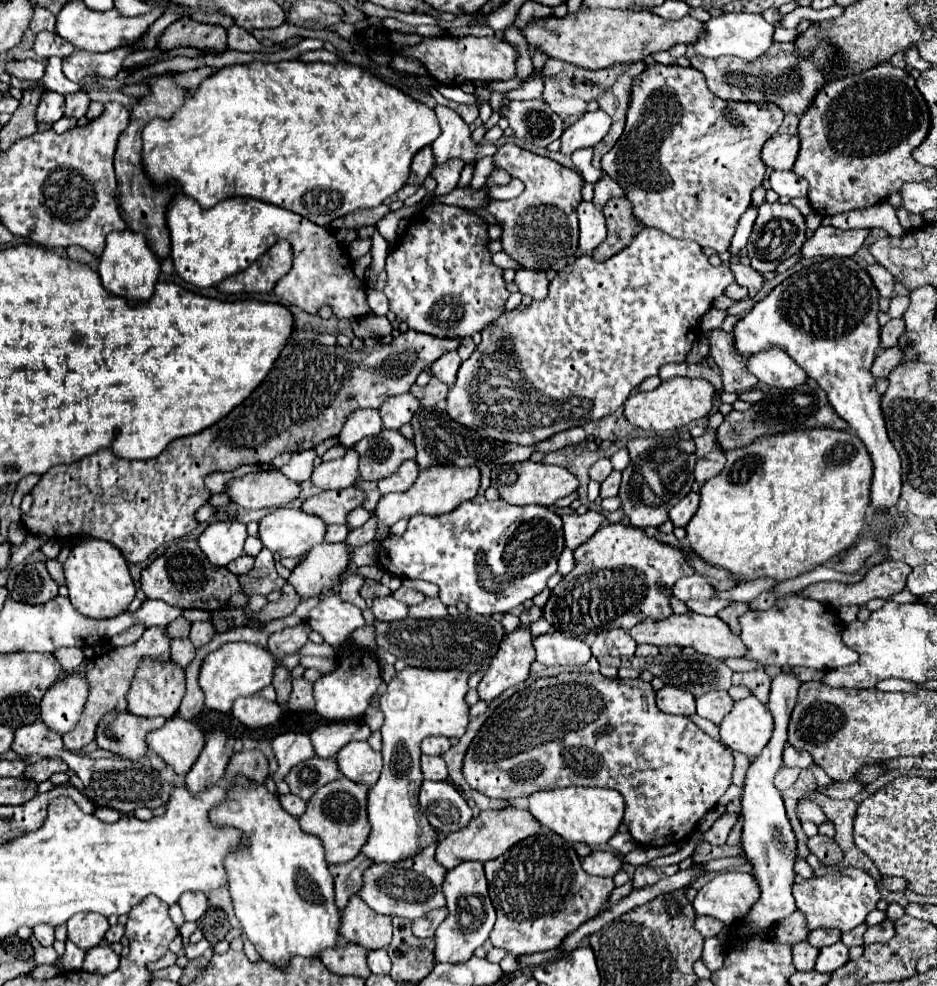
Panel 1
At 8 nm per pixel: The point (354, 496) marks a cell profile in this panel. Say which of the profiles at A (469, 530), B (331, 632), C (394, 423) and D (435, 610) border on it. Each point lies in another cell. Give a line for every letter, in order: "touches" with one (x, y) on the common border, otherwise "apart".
A: apart
B: apart
C: apart
D: apart

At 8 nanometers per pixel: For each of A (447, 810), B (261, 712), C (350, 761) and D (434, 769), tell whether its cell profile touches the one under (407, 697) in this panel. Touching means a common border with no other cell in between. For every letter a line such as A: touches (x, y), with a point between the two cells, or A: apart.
A: touches (420, 804)
B: apart
C: touches (380, 770)
D: touches (420, 767)

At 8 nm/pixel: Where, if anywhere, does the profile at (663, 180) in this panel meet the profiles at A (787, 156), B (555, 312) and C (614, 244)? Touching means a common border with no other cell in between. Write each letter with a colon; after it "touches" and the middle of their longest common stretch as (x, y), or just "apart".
A: touches (762, 148)
B: touches (674, 237)
C: touches (633, 211)

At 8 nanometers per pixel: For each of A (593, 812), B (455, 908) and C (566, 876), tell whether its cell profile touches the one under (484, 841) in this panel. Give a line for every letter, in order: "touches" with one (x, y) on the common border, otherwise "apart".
A: touches (534, 817)
B: touches (464, 862)
C: touches (510, 847)

